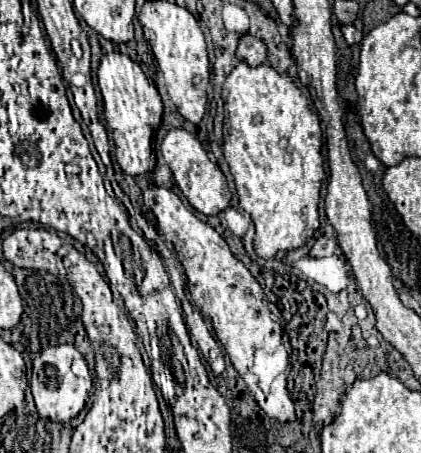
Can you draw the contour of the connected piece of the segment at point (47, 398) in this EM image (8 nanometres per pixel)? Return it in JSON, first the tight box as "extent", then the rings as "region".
{"extent":[30,344,92,422],"region":[[[58,344],[44,348],[32,362],[30,378],[34,402],[38,414],[52,422],[68,422],[86,406],[86,400],[92,390],[92,374],[86,366],[84,356],[72,344]]]}

